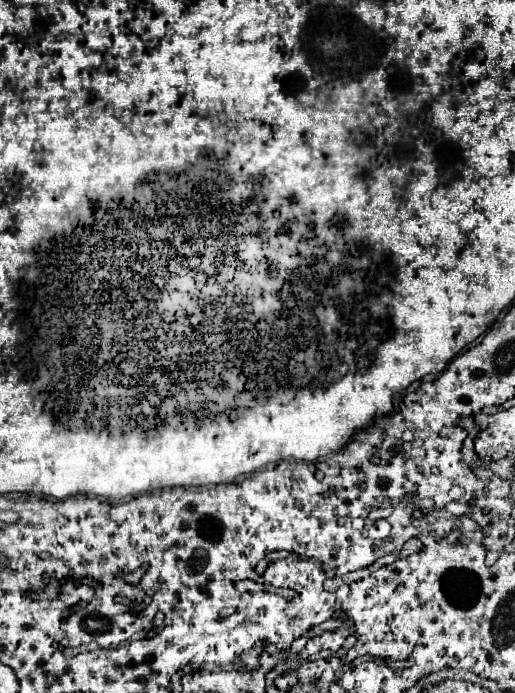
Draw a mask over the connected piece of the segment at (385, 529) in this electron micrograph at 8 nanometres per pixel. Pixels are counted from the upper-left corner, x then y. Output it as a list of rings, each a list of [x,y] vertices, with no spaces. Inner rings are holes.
[[[379,519],[377,521],[366,520],[362,530],[366,530],[370,540],[385,540],[390,535],[391,525],[387,519]]]

